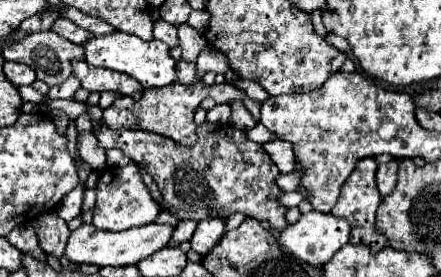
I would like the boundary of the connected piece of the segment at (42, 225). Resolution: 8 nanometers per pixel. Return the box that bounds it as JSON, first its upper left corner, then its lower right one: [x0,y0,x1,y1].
[33,212,71,258]

